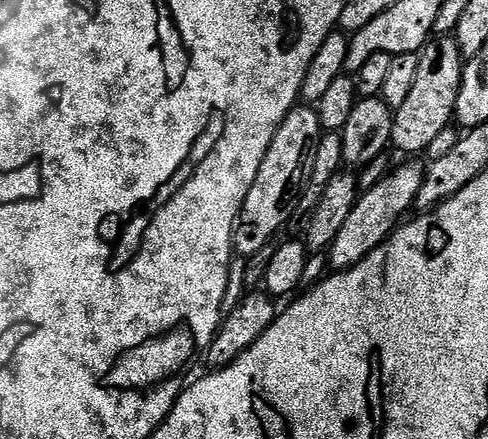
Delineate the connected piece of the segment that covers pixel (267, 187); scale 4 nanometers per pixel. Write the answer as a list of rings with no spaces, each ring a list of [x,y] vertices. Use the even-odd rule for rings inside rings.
[[[296,106],[284,118],[265,158],[261,170],[257,170],[257,182],[249,186],[249,194],[239,211],[239,221],[235,223],[235,243],[233,252],[236,257],[257,254],[261,246],[272,243],[279,231],[288,227],[291,212],[299,201],[311,167],[319,149],[321,138],[325,135],[319,116],[314,107]]]

